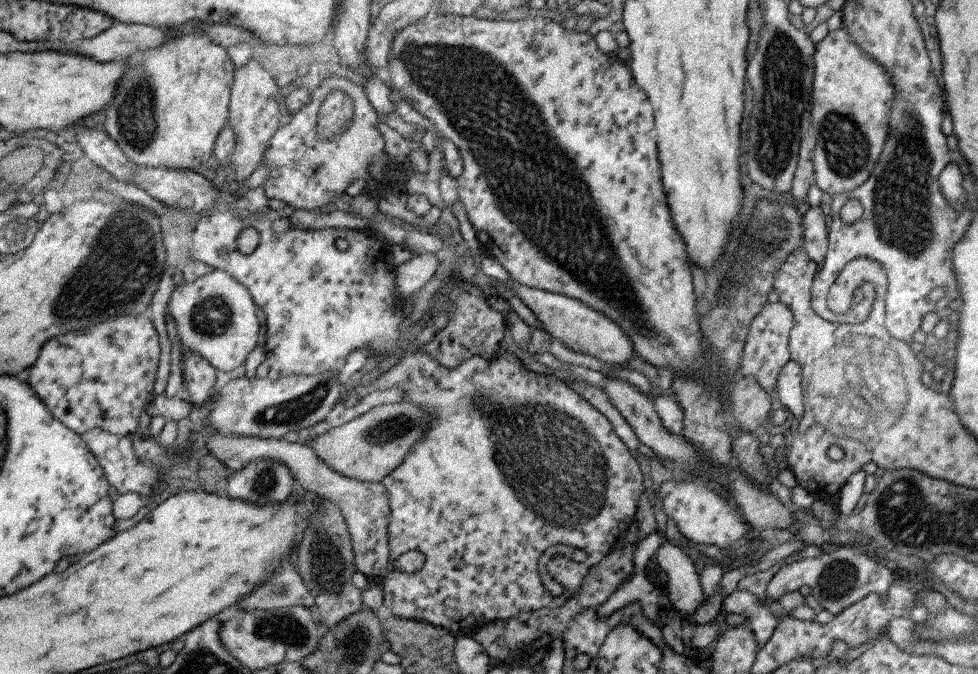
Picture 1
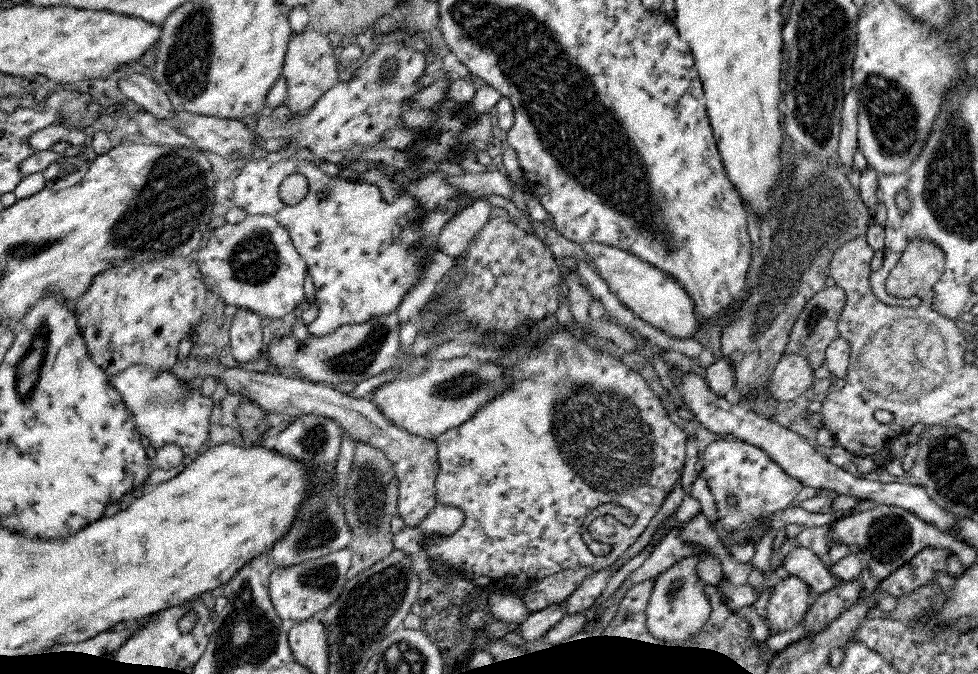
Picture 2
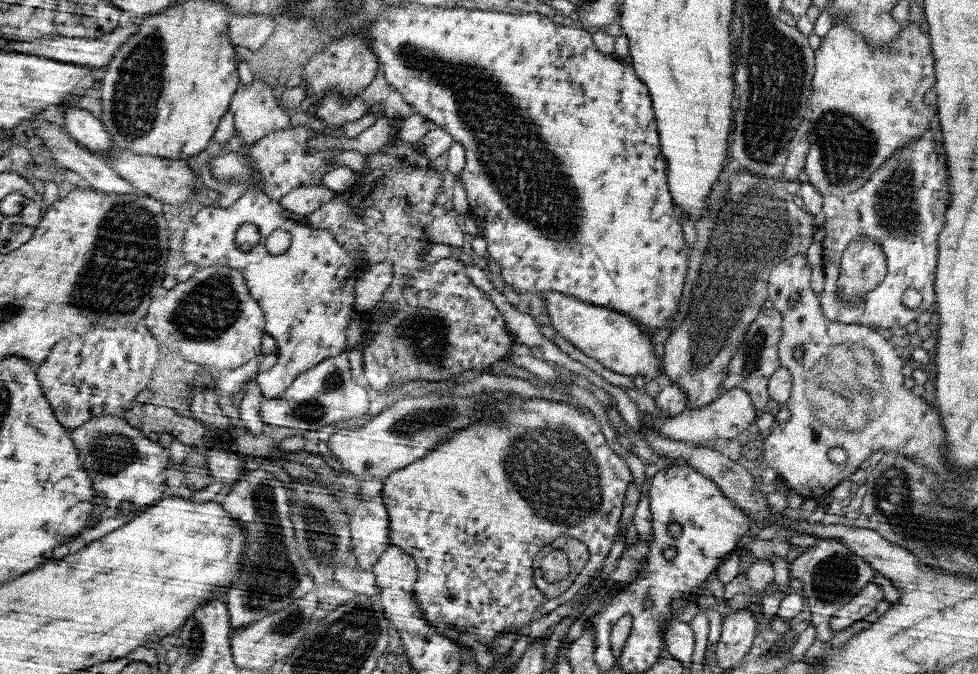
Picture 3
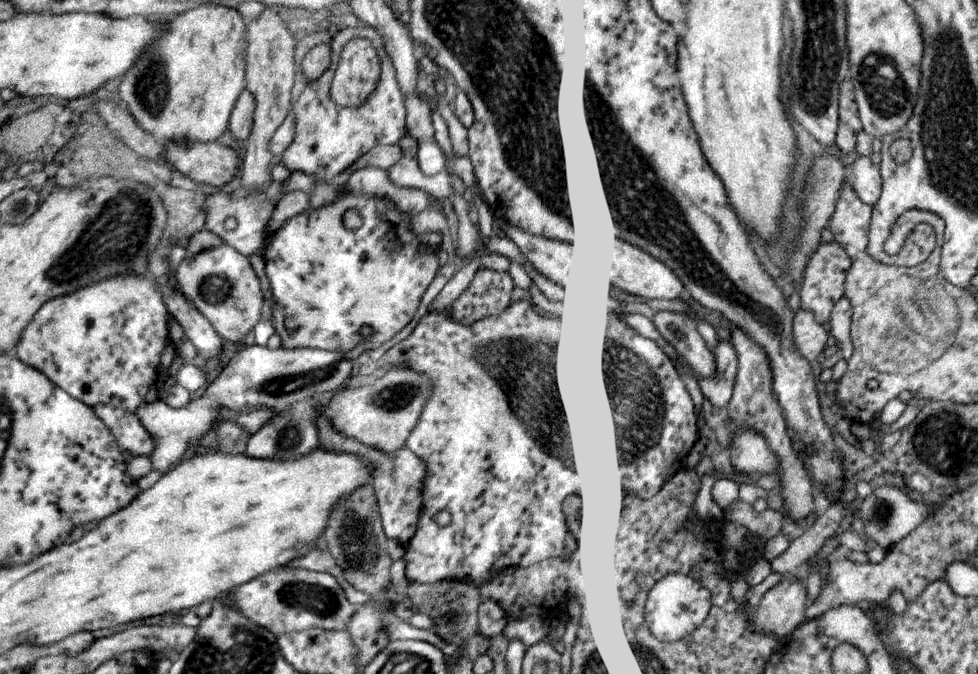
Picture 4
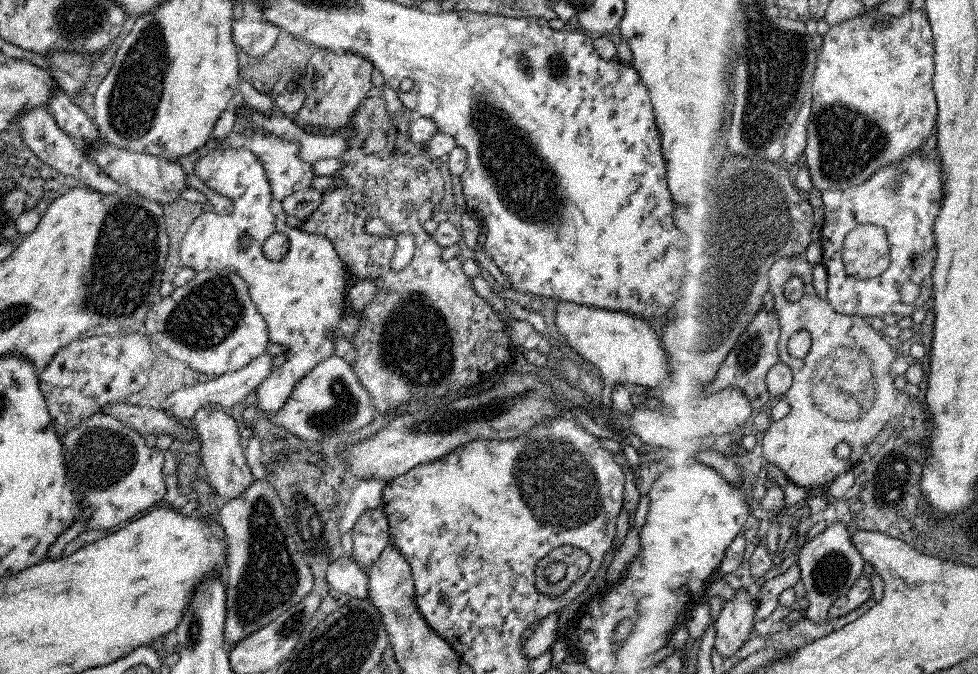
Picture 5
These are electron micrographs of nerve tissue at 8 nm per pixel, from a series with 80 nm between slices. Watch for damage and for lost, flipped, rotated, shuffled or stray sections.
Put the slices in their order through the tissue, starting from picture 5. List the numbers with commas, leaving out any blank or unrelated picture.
5, 3, 2, 1, 4

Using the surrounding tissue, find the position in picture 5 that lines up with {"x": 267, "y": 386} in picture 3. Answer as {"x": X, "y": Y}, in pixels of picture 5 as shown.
{"x": 266, "y": 392}

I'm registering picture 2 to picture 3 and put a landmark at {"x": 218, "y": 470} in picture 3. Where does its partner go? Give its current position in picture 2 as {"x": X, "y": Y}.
{"x": 266, "y": 419}

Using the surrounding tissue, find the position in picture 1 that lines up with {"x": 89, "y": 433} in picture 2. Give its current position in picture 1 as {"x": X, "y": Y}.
{"x": 53, "y": 483}

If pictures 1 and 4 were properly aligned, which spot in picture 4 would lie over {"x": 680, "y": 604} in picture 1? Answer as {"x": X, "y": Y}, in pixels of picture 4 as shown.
{"x": 729, "y": 542}

